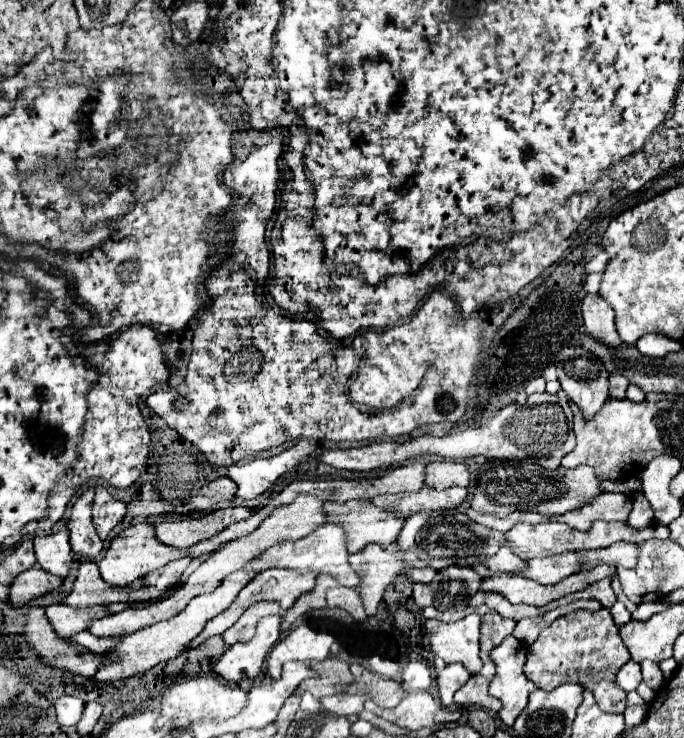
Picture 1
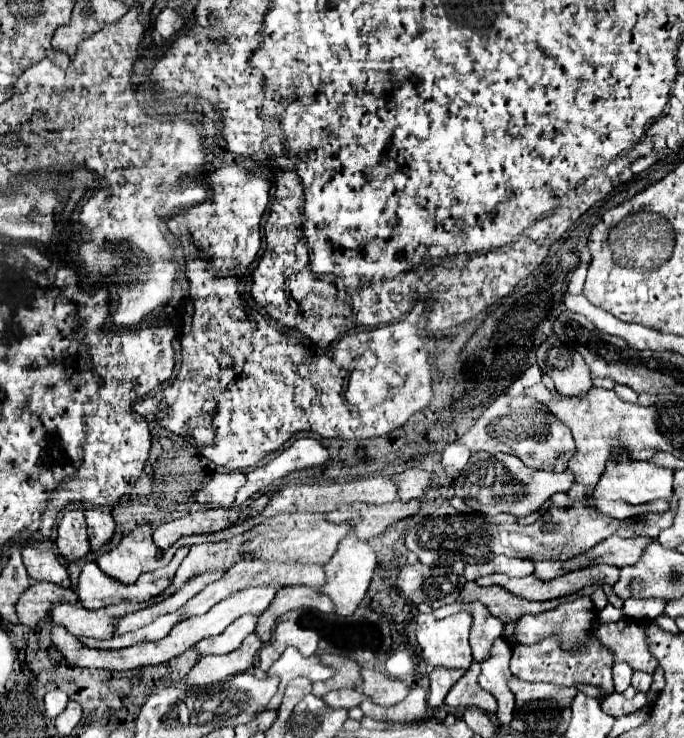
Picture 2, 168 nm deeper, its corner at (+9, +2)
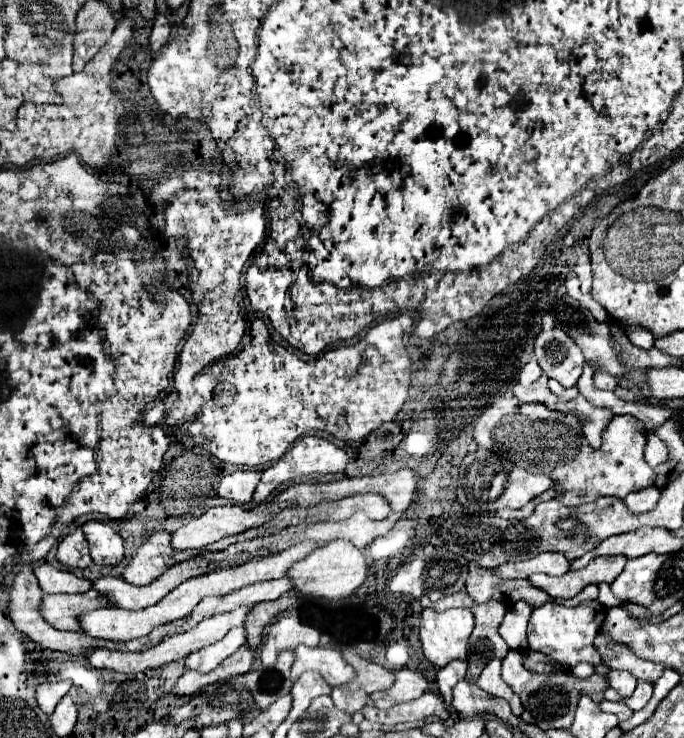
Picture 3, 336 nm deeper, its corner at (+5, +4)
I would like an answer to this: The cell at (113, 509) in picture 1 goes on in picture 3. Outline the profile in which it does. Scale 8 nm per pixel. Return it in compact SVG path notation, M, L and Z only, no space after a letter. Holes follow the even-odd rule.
M89 520L83 524L85 538L89 542L91 558L95 564L109 566L117 564L123 558L123 540L121 536L111 528L109 522L101 520Z

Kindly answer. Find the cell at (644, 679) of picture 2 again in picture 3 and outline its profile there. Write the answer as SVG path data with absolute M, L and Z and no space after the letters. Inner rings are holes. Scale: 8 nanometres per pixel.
M641 680L641 682L637 684L635 692L631 694L631 698L627 698L627 700L625 700L625 704L627 704L631 710L641 710L641 708L649 702L651 692L653 692L653 684L651 684L651 682Z

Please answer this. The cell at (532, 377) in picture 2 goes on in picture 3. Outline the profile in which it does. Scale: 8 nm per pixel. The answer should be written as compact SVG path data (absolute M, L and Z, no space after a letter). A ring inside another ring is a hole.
M531 360L529 364L525 364L519 371L519 384L529 386L529 384L533 384L541 374L543 374L543 372L541 372L537 360Z

